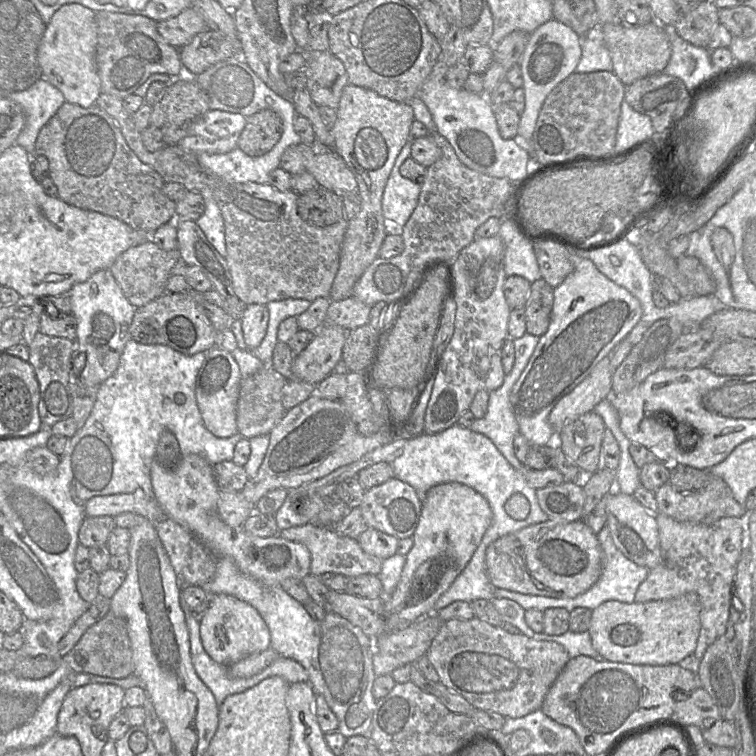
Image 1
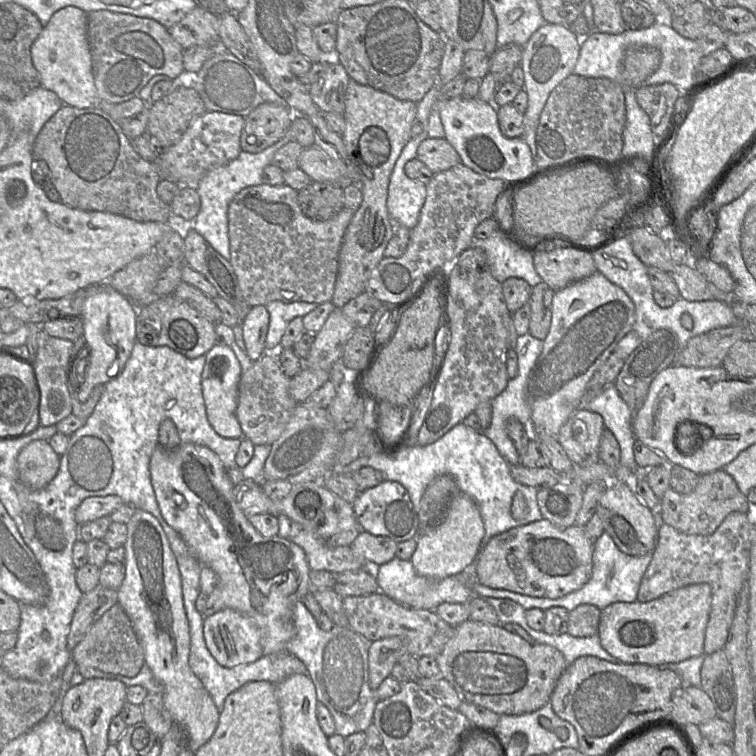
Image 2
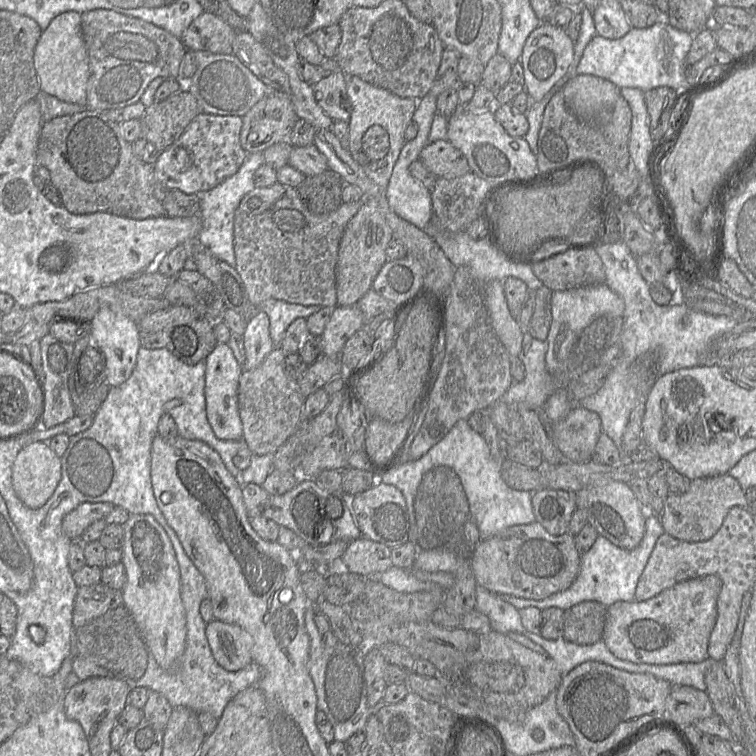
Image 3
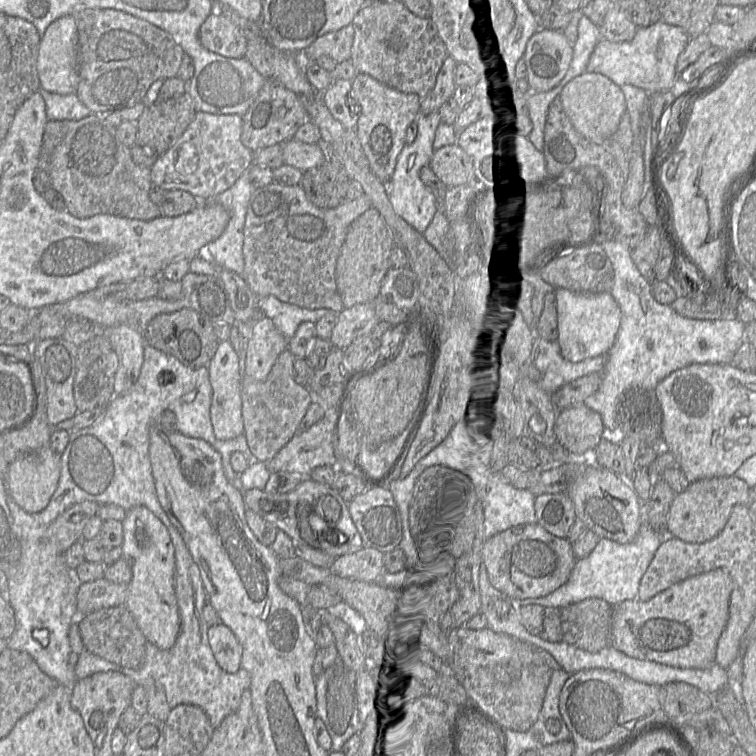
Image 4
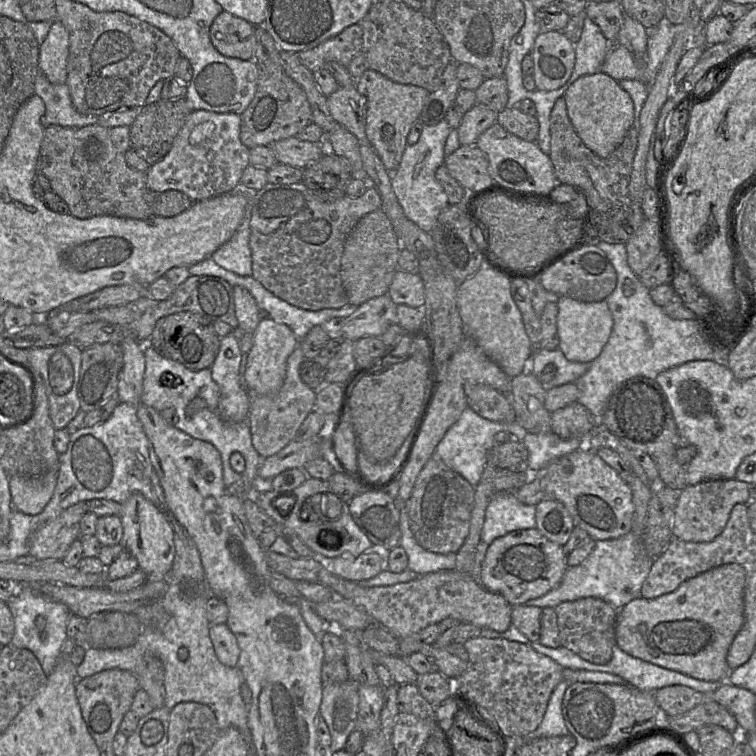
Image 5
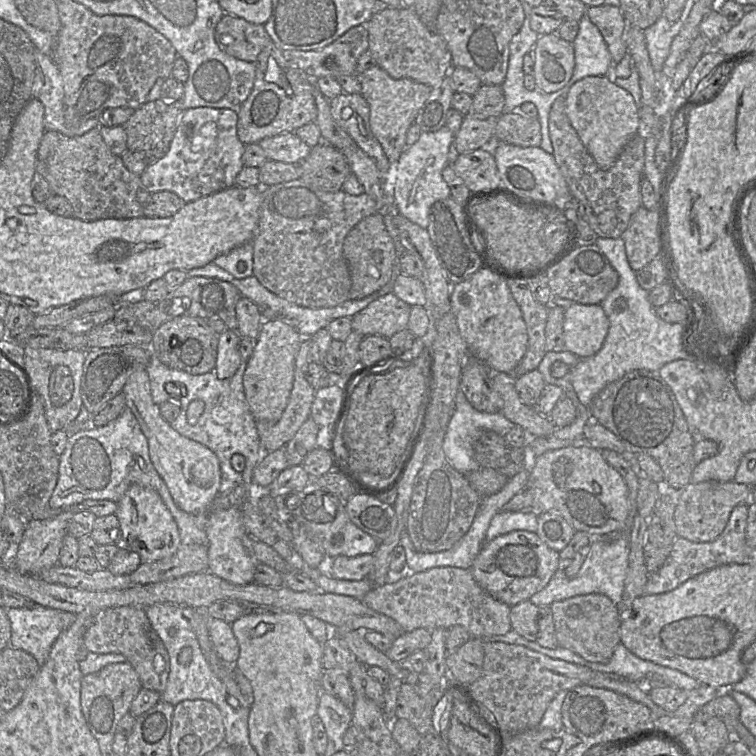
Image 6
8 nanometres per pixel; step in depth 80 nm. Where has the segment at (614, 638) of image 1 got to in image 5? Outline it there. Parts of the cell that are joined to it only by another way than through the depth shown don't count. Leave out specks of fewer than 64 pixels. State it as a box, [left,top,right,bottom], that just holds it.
[615,563,745,681]

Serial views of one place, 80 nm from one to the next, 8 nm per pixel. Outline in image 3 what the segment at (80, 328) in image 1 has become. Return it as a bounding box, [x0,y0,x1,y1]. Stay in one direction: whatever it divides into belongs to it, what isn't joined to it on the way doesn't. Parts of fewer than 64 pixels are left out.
[90,306,141,387]

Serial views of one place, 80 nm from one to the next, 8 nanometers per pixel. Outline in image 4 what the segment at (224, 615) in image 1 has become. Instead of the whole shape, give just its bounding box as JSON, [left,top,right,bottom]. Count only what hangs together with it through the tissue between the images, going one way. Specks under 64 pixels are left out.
[208,622,241,673]

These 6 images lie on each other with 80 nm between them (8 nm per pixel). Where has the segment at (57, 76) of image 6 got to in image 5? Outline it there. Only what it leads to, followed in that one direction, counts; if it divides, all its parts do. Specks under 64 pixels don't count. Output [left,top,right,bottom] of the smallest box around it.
[34,71,98,127]

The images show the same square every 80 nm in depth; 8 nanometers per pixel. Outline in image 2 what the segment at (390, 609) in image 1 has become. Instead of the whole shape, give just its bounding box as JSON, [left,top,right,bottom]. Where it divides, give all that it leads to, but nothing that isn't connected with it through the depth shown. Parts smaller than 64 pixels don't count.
[410,491,484,580]

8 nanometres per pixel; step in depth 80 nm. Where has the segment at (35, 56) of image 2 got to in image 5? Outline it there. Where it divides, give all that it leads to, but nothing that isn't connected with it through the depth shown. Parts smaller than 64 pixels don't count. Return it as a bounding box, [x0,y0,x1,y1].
[39,20,68,83]

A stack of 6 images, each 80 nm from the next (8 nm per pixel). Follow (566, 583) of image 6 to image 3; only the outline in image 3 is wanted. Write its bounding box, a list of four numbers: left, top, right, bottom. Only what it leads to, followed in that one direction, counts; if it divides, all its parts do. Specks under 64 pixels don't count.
[499,508,665,610]

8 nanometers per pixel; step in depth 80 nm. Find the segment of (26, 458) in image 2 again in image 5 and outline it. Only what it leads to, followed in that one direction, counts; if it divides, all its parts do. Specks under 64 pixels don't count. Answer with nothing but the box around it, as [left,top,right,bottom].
[9,469,57,515]

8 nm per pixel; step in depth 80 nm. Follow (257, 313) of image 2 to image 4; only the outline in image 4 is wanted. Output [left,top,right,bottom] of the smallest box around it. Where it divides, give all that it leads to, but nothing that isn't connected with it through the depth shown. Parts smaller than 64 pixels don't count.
[245,316,288,381]

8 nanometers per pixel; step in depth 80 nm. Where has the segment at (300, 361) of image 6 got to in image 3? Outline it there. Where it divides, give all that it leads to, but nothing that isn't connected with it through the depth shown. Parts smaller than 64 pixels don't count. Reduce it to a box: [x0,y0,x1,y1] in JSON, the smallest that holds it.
[238,346,306,455]

